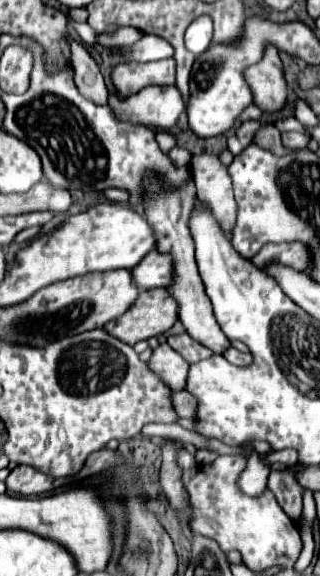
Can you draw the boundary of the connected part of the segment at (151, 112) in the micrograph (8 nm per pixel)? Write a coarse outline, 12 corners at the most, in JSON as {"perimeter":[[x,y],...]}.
{"perimeter":[[176,85],[108,101],[120,119],[170,129],[184,111]]}

